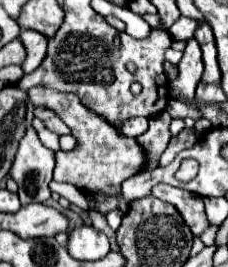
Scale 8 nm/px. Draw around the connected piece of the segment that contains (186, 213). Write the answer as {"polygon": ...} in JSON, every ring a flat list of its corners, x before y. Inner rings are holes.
{"polygon":[[169,185,153,187,153,195,165,203,171,203,181,213,183,221,189,225,193,235,201,235,209,227,209,221,203,209,203,197,197,197,189,191,169,187]]}

